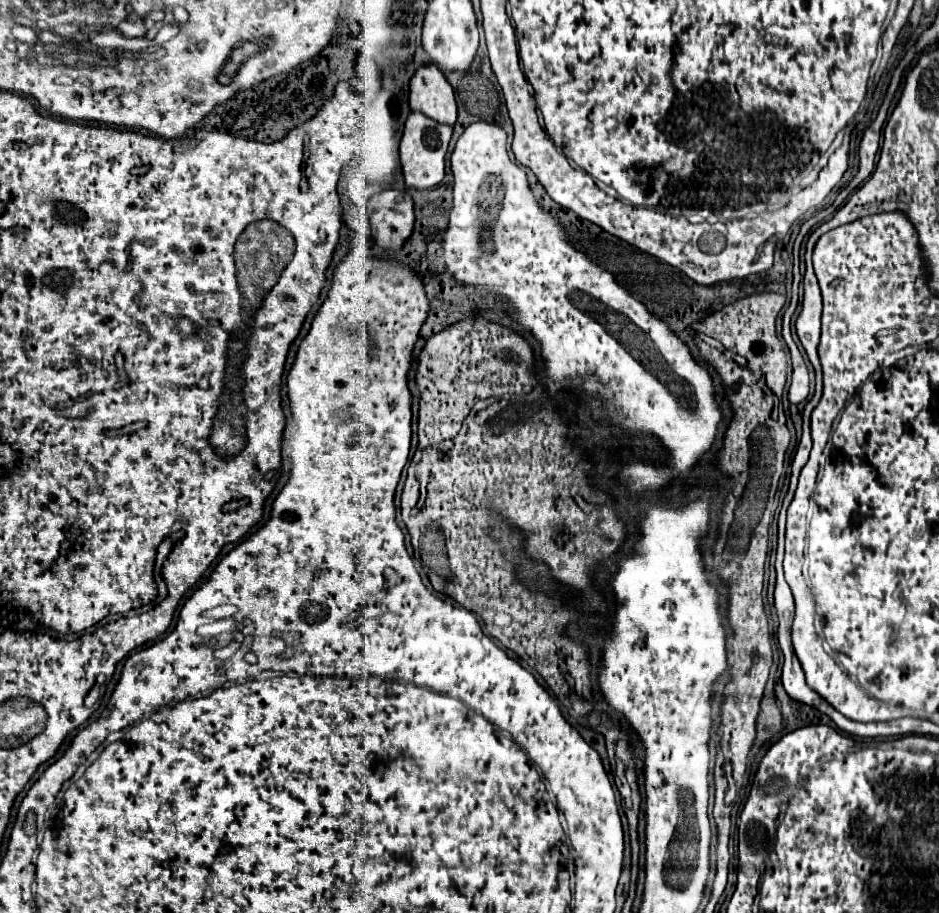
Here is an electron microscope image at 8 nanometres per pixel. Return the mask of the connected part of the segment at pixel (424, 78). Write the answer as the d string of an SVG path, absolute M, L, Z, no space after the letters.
M423 64L415 70L409 84L409 102L413 110L421 110L439 122L453 126L457 120L453 88L435 64Z

